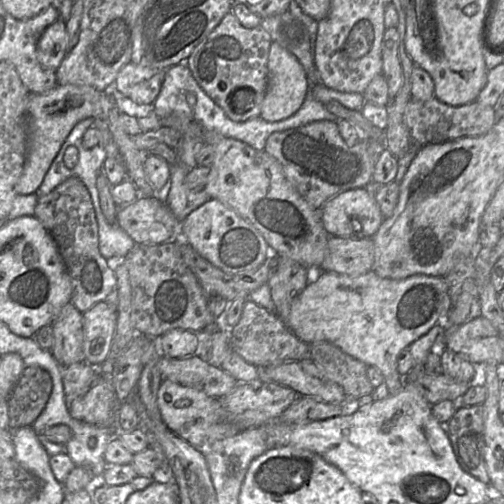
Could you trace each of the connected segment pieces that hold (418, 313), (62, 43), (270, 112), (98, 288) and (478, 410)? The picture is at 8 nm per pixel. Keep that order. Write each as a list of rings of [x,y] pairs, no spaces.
[[[372,270],[355,277],[334,272],[319,272],[312,275],[306,288],[293,300],[285,324],[304,343],[330,342],[367,366],[378,368],[390,395],[401,390],[403,385],[403,377],[397,371],[397,358],[400,352],[439,324],[443,318],[447,318],[451,308],[445,277],[413,275],[393,280],[379,277]]]
[[[59,18],[42,33],[37,43],[39,62],[43,67],[56,71],[68,53],[67,46],[66,22]]]
[[[271,41],[268,83],[259,117],[267,122],[287,119],[299,110],[307,92],[308,76],[298,59]]]
[[[70,177],[58,185],[50,193],[39,196],[34,216],[55,240],[61,258],[71,281],[71,303],[81,313],[84,313],[98,302],[105,302],[117,308],[117,280],[113,263],[109,263],[99,252],[98,227],[91,196],[85,184],[77,177]]]
[[[482,404],[458,407],[444,427],[460,467],[479,481],[490,485],[484,459]]]

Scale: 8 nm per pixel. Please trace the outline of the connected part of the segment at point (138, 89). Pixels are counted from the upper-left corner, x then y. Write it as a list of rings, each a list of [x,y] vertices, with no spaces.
[[[130,61],[118,72],[114,90],[136,104],[151,105],[161,90],[165,71]]]

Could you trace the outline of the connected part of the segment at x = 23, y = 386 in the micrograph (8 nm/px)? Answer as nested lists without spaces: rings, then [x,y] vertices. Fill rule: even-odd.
[[[25,366],[8,399],[8,430],[32,426],[52,391],[49,373],[38,366]]]

